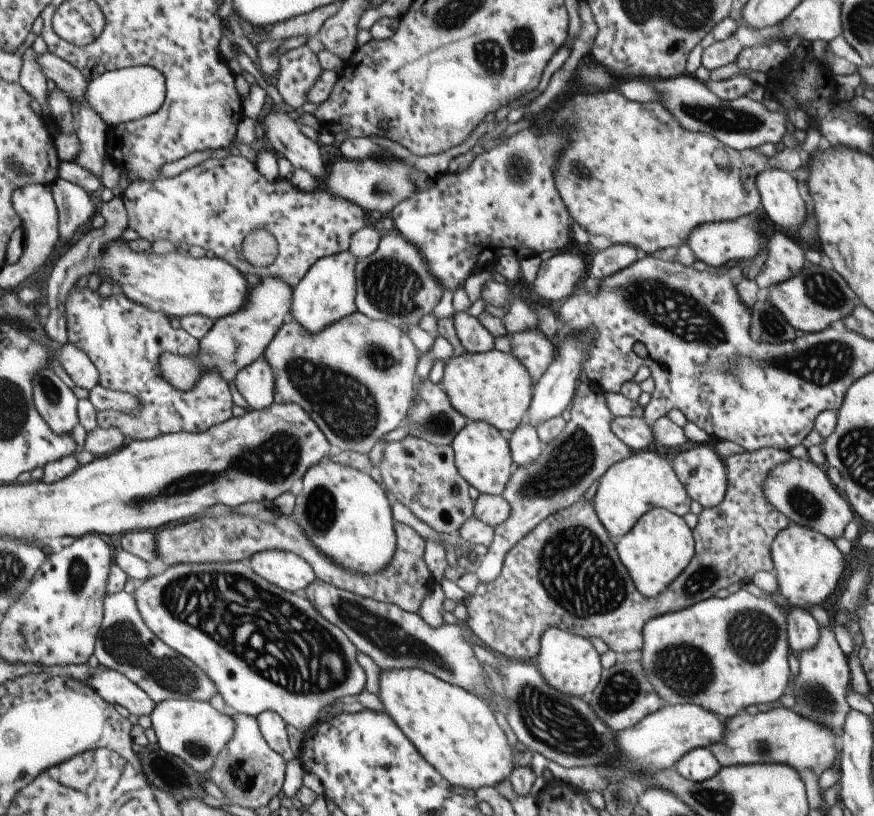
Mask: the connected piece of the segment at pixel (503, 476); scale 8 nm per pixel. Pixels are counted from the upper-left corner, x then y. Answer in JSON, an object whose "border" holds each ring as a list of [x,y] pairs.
{"border":[[[467,421],[465,426],[450,442],[454,452],[454,465],[461,478],[468,486],[473,486],[480,493],[500,495],[510,478],[512,458],[506,435],[500,433],[494,426],[483,421]]]}

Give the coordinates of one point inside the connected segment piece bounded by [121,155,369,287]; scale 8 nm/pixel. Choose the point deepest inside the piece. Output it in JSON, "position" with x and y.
{"position":[213,205]}

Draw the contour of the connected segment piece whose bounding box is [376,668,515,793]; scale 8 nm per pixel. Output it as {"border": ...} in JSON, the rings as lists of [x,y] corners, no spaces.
{"border":[[[392,668],[379,671],[376,696],[379,702],[382,702],[381,712],[391,717],[417,752],[450,786],[463,786],[468,793],[480,786],[492,787],[495,783],[507,779],[515,768],[511,763],[511,746],[497,725],[493,712],[483,700],[469,691],[442,681],[439,677],[418,668]]]}

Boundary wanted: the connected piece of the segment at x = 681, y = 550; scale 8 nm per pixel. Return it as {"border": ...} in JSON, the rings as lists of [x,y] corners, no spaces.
{"border":[[[661,507],[642,514],[623,536],[613,540],[621,564],[641,595],[654,597],[689,564],[694,553],[692,529],[683,520]]]}

